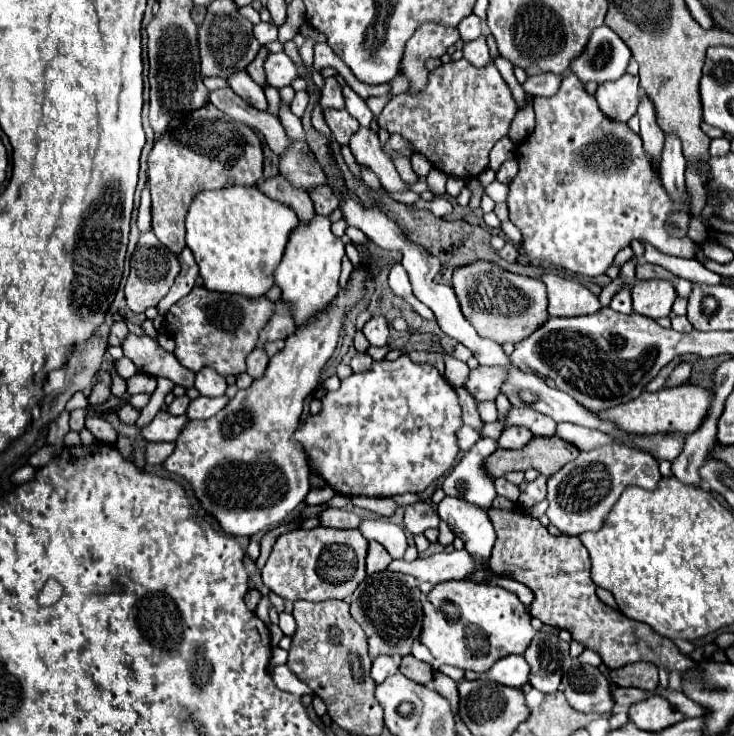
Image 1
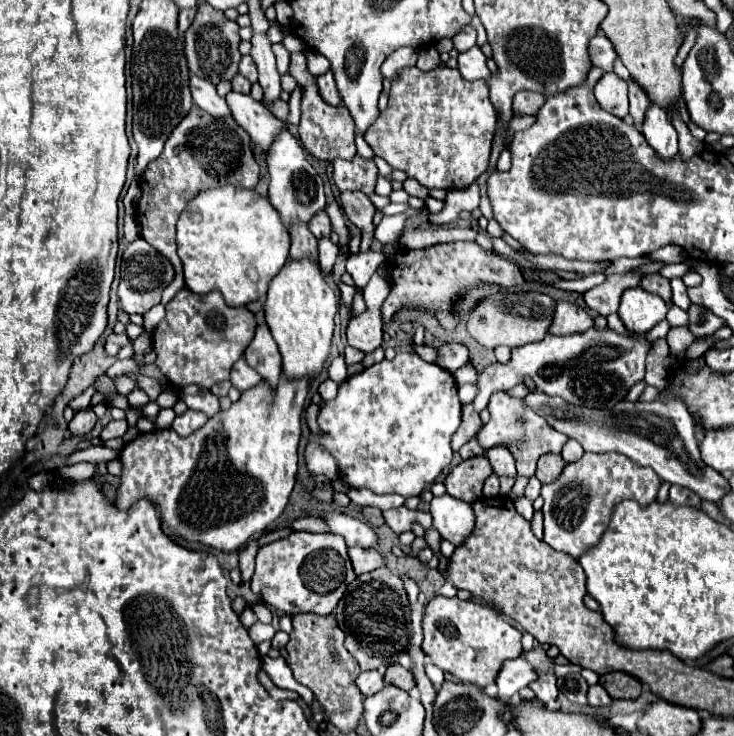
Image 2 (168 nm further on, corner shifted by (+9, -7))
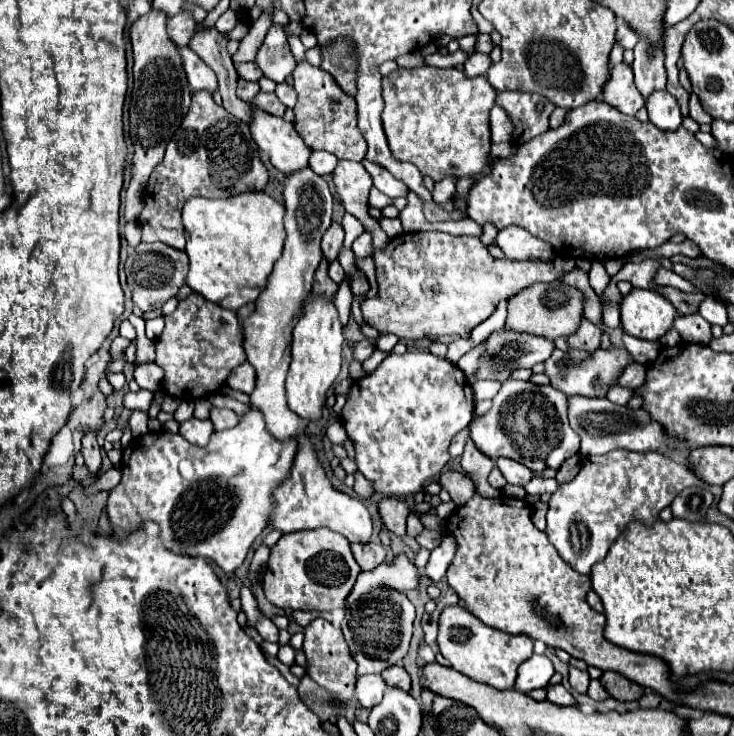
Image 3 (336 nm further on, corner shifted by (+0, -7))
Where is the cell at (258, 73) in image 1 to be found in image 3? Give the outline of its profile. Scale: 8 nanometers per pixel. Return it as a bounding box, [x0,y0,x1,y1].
[237,80,259,102]

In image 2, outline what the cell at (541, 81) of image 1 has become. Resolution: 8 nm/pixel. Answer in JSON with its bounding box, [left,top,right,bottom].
[512,90,544,114]

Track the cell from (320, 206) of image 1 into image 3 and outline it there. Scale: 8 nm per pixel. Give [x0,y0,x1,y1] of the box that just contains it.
[321,222,343,262]

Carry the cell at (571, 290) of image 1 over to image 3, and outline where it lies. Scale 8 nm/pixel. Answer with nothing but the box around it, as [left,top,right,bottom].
[567,318,601,352]

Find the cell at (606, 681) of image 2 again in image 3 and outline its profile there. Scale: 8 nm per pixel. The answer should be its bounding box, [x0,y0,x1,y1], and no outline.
[599,672,643,702]

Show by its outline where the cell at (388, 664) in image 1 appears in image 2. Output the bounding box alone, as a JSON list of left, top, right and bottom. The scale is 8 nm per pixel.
[356,670,384,696]

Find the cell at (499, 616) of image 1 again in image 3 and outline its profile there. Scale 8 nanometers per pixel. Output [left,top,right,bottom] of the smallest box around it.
[439,606,533,690]

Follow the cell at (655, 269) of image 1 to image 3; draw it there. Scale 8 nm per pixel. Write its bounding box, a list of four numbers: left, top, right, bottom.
[657,286,705,316]

